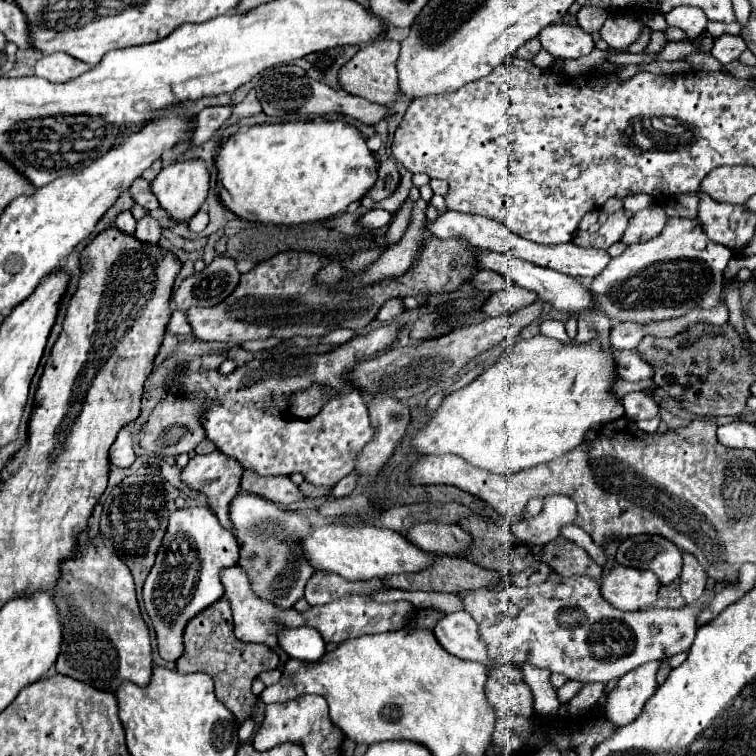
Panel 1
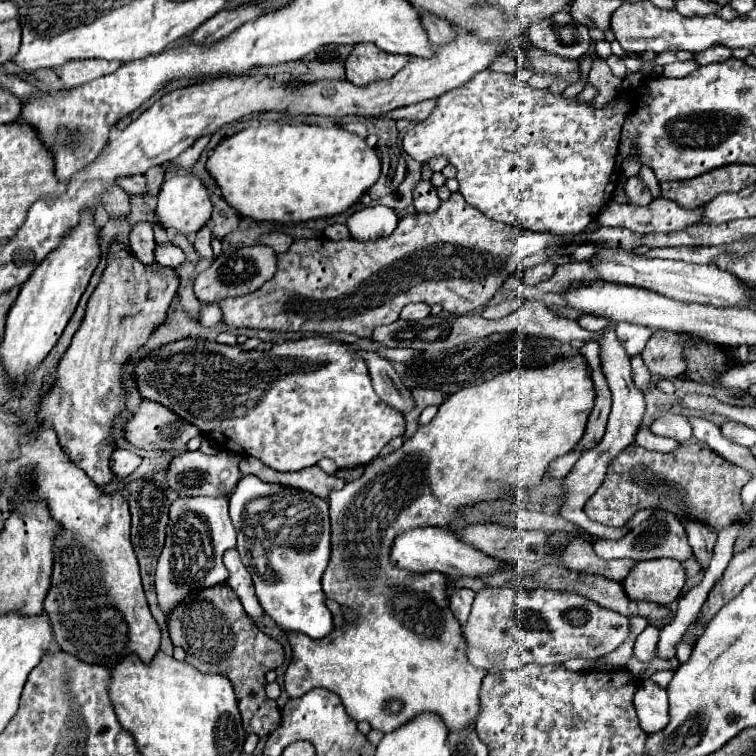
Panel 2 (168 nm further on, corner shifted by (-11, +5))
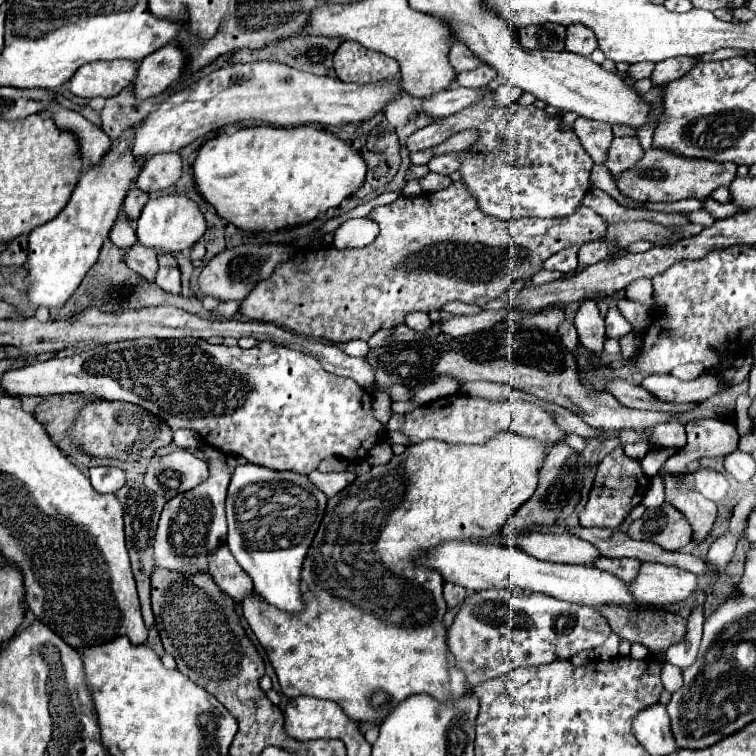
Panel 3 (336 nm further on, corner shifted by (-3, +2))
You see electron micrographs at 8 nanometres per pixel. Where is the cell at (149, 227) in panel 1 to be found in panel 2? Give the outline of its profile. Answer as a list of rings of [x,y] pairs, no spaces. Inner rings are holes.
[[[163,245],[163,247],[157,247],[155,249],[155,257],[157,257],[157,263],[163,265],[163,267],[169,267],[169,269],[177,269],[183,261],[185,261],[185,253],[175,247],[175,245]]]

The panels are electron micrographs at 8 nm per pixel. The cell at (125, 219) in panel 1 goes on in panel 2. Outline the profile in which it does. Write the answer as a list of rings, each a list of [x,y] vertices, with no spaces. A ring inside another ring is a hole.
[[[139,223],[131,231],[131,253],[145,265],[155,263],[155,241],[153,227],[149,223]]]

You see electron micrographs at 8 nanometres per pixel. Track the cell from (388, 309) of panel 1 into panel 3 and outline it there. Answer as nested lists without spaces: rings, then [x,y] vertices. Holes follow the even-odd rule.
[[[409,312],[407,316],[405,316],[405,324],[409,326],[409,328],[413,328],[415,332],[427,332],[427,328],[431,326],[431,320],[429,320],[429,316],[427,314],[423,314],[423,312]]]

